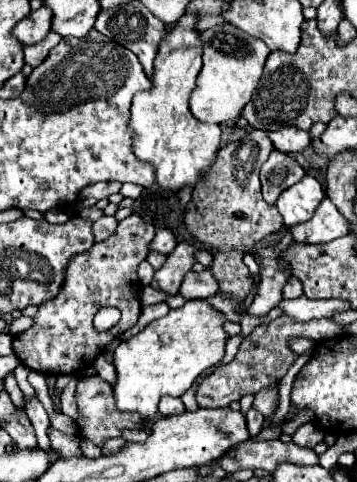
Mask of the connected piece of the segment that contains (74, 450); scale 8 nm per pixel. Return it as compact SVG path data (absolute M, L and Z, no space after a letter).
M53 426L47 428L47 436L49 436L49 440L51 440L51 448L59 448L59 452L63 452L61 458L81 456L79 438L77 438L77 436L67 436L67 434L59 432L59 430L53 428Z

